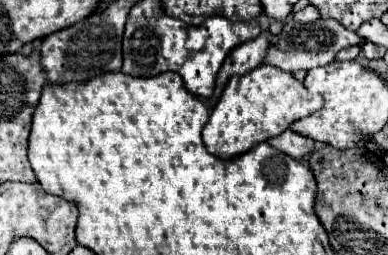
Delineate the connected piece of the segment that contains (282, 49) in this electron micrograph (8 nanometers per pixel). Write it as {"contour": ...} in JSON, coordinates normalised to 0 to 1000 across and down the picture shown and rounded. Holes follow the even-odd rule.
{"contour":[[[737,75],[732,82],[732,114],[722,129],[722,153],[716,169],[701,169],[686,200],[686,224],[680,224],[680,247],[686,255],[706,255],[737,286],[758,286],[768,271],[784,271],[784,278],[799,278],[804,263],[830,263],[830,255],[845,255],[861,239],[866,208],[887,184],[902,184],[902,176],[933,176],[938,153],[923,145],[912,122],[892,114],[876,82],[861,82],[861,75],[820,75],[809,90],[763,90],[758,75]],[[845,129],[856,145],[856,169],[845,176]]]}

